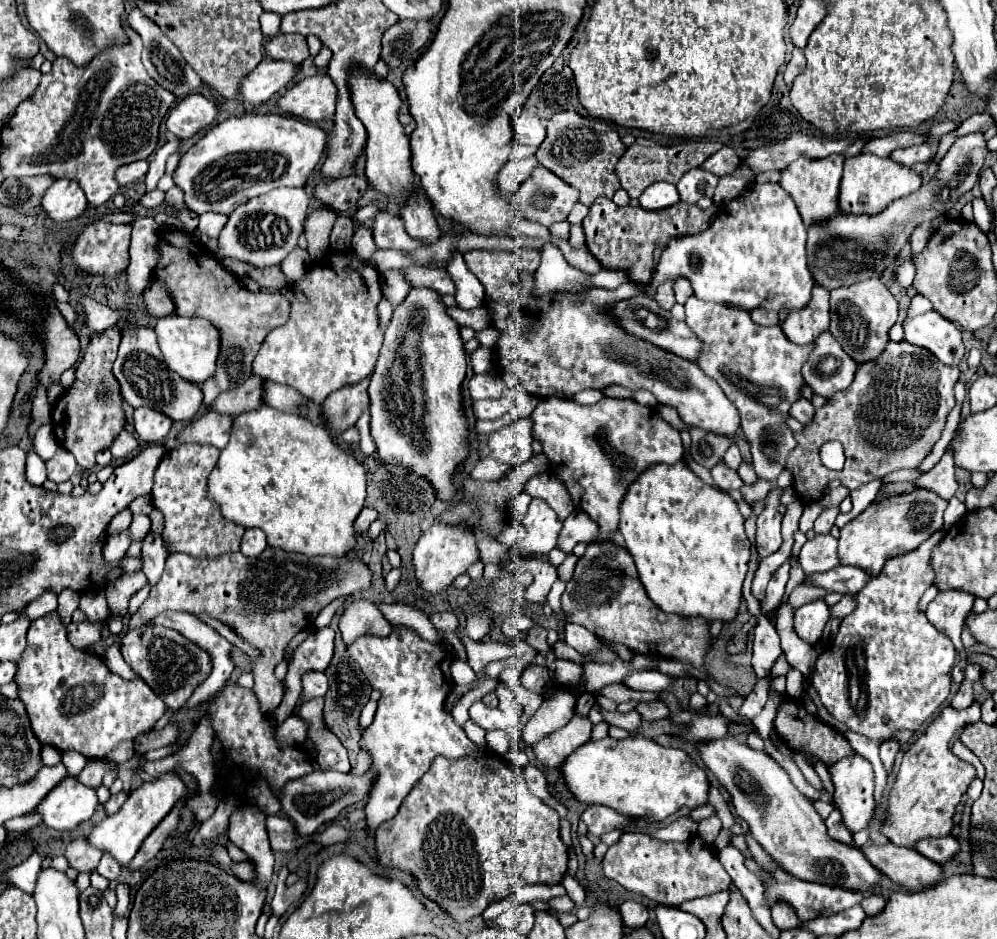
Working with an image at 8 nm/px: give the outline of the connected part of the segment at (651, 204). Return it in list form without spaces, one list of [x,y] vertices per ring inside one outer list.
[[[652,183],[640,195],[640,207],[644,209],[666,209],[678,201],[678,189],[672,183]]]

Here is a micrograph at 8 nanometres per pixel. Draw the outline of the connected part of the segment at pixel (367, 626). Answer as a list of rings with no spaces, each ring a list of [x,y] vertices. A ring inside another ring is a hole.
[[[354,599],[346,603],[340,615],[340,633],[350,645],[358,633],[388,633],[388,621],[372,601]]]

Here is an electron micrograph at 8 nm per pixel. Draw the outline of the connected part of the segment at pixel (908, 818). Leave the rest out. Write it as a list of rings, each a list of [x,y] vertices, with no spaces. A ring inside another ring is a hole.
[[[974,701],[966,709],[954,709],[946,705],[942,713],[930,723],[926,733],[908,749],[902,759],[900,773],[890,793],[888,819],[882,833],[896,845],[914,849],[914,843],[924,837],[948,835],[952,827],[952,815],[966,791],[970,779],[976,775],[970,763],[964,763],[950,751],[950,739],[954,733],[970,723],[980,721],[980,703]]]

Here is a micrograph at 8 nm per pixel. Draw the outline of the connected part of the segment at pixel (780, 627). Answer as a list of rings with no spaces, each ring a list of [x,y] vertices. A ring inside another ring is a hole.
[[[784,603],[780,609],[778,609],[778,621],[776,621],[776,631],[782,639],[782,649],[786,653],[786,659],[792,667],[800,669],[804,675],[810,675],[814,665],[816,665],[816,657],[818,653],[814,651],[814,647],[806,641],[802,641],[796,631],[794,631],[794,609]]]

